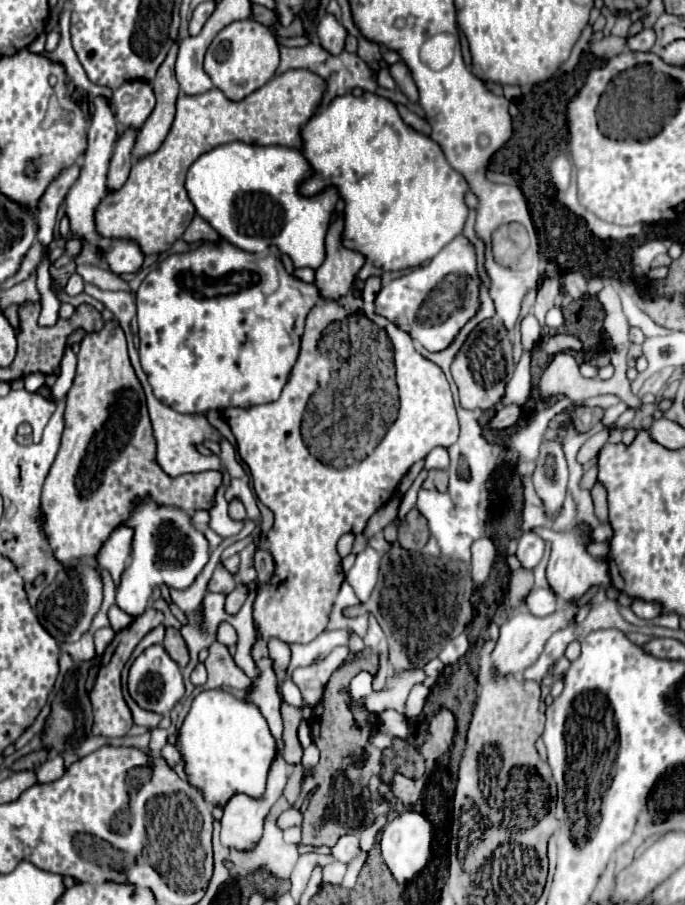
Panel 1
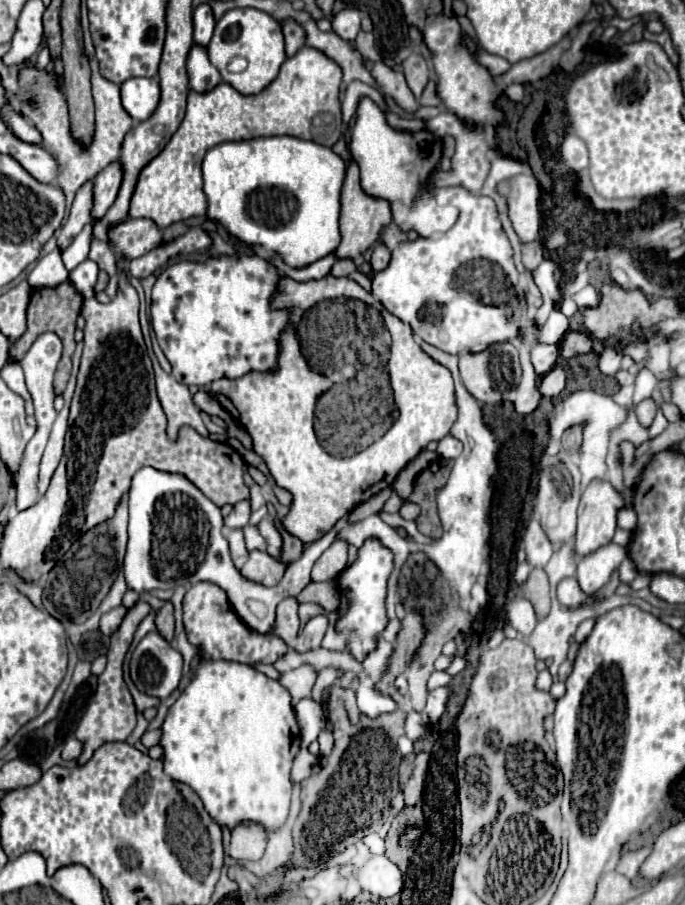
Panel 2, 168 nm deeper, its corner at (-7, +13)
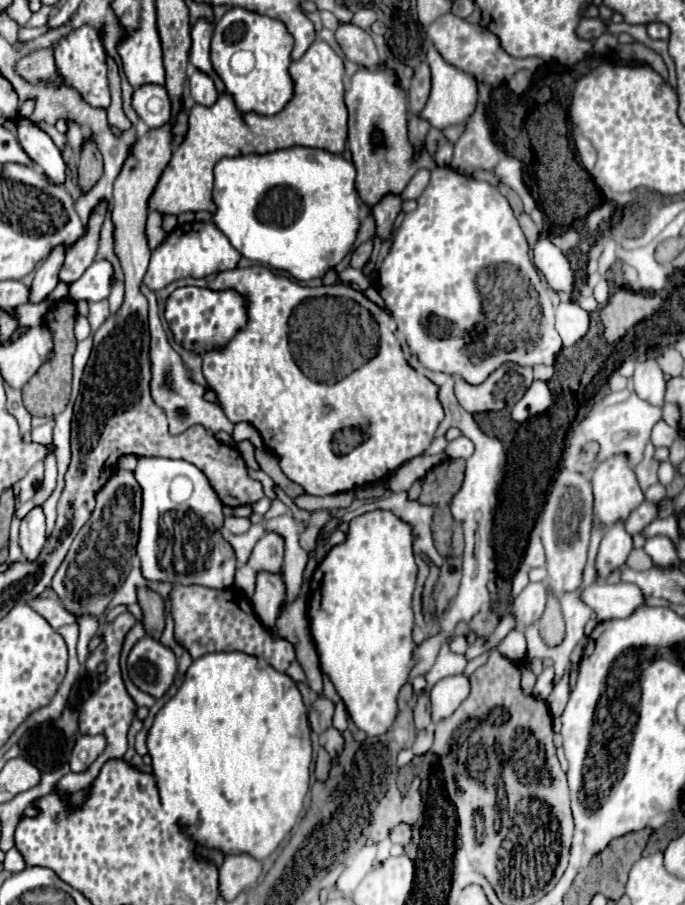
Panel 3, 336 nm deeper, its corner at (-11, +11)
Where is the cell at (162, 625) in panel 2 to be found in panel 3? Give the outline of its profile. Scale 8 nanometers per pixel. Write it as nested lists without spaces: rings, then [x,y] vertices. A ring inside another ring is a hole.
[[[140,588],[138,590],[138,602],[144,610],[144,628],[146,632],[160,640],[164,626],[166,626],[166,602],[160,594],[152,592],[150,588]]]

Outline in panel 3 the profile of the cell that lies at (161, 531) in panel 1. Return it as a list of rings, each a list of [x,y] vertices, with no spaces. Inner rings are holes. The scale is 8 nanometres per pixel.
[[[168,458],[138,460],[134,476],[142,488],[142,520],[136,544],[142,576],[172,586],[234,586],[236,556],[232,546],[222,538],[222,502],[206,476],[186,460]]]

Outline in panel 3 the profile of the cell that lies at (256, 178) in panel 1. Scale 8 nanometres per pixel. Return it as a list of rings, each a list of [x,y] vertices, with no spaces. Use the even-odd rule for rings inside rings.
[[[292,146],[266,154],[222,158],[214,166],[214,212],[200,212],[198,220],[214,222],[230,244],[244,256],[276,270],[286,270],[296,280],[322,278],[350,252],[360,226],[360,202],[354,190],[356,168],[338,154],[320,148]]]

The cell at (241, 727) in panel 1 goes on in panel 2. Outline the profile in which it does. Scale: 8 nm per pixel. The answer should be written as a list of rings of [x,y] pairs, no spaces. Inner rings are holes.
[[[200,656],[192,682],[170,706],[162,722],[160,746],[164,750],[164,772],[174,782],[182,782],[196,790],[218,826],[234,830],[244,822],[256,822],[264,826],[266,832],[274,832],[286,822],[292,798],[290,770],[300,748],[300,728],[290,692],[278,680],[268,678],[248,664]]]

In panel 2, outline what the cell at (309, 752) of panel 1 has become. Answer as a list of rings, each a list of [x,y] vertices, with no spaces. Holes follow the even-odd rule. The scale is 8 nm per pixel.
[[[324,728],[324,730],[320,732],[320,736],[318,736],[318,742],[320,742],[320,752],[322,752],[322,756],[328,756],[330,750],[332,750],[332,746],[334,746],[332,730],[330,730],[330,728]]]

